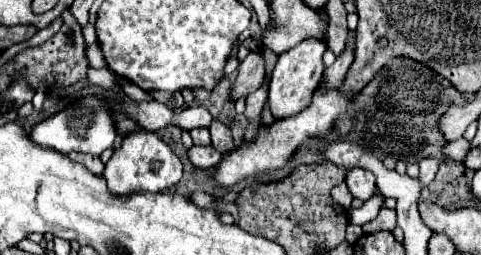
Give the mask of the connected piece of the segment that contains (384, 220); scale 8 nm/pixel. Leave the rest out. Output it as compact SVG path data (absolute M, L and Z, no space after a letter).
M381 209L379 215L363 225L363 231L365 233L377 233L377 231L393 231L397 227L397 221L395 221L395 211L393 209Z

